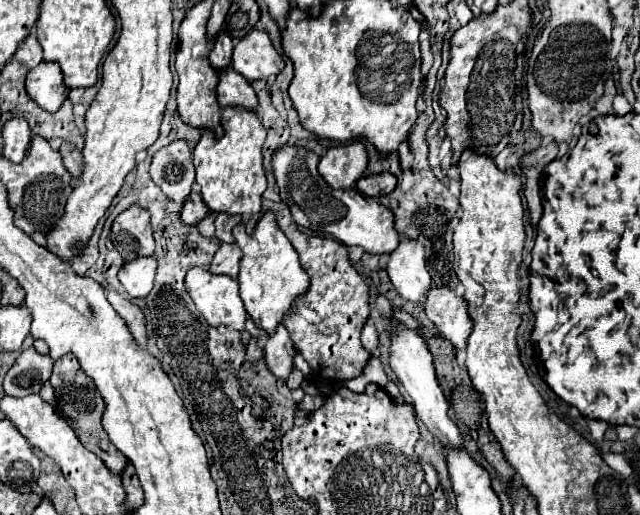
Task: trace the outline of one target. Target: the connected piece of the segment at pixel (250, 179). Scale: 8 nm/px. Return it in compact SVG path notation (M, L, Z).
M223 107L223 137L211 133L211 129L203 129L199 143L193 149L193 163L197 169L197 183L201 185L201 197L207 207L215 213L239 213L243 223L251 229L257 219L261 217L261 195L267 189L267 179L263 173L263 141L265 141L265 127L257 113L249 109L235 109Z

